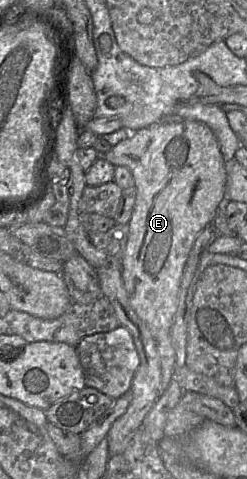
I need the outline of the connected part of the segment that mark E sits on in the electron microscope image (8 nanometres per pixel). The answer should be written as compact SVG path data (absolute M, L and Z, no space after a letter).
M184 119L183 121L177 123L155 123L136 132L131 132L130 137L120 141L107 153L98 154L98 158L104 158L108 162L112 163L115 167L127 167L134 177L134 186L137 189L137 195L132 217L128 223L129 234L123 258L122 279L129 295L131 307L136 312L138 317L145 323L156 341L157 339L167 339L168 336L171 336L171 328L179 303L181 279L192 246L202 230L207 226L208 223L212 221L212 218L217 208L221 206L221 203L228 202L225 196L226 163L221 154L219 144L214 133L206 124L195 120Z

